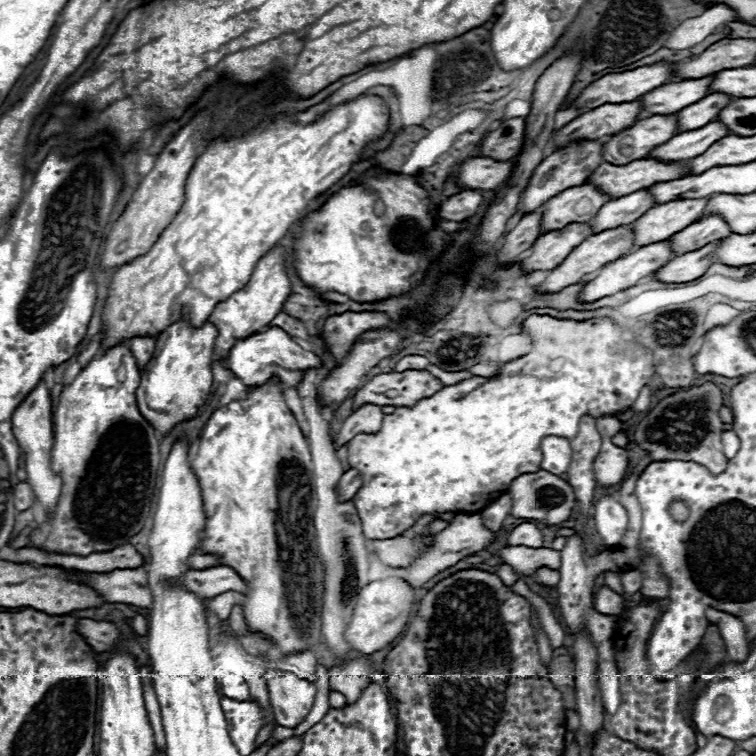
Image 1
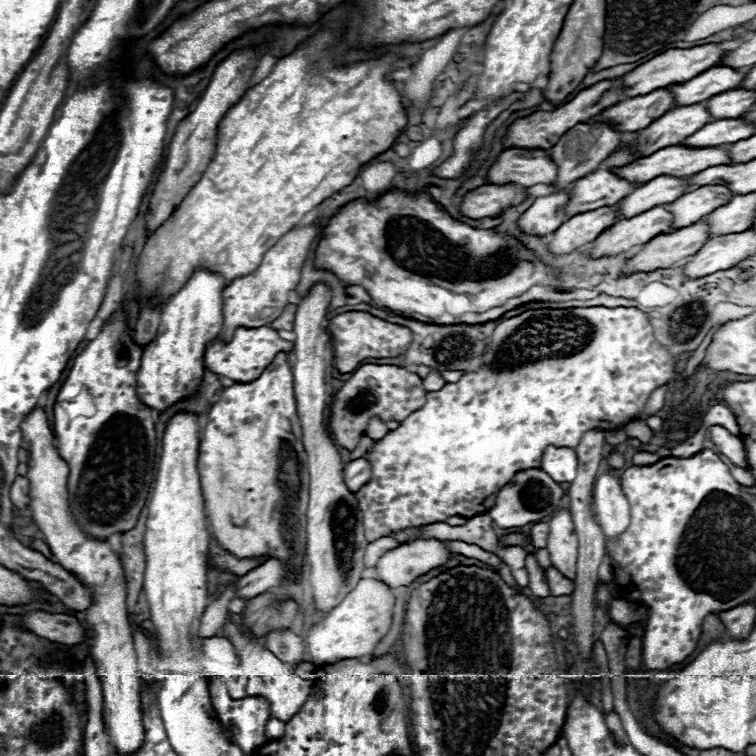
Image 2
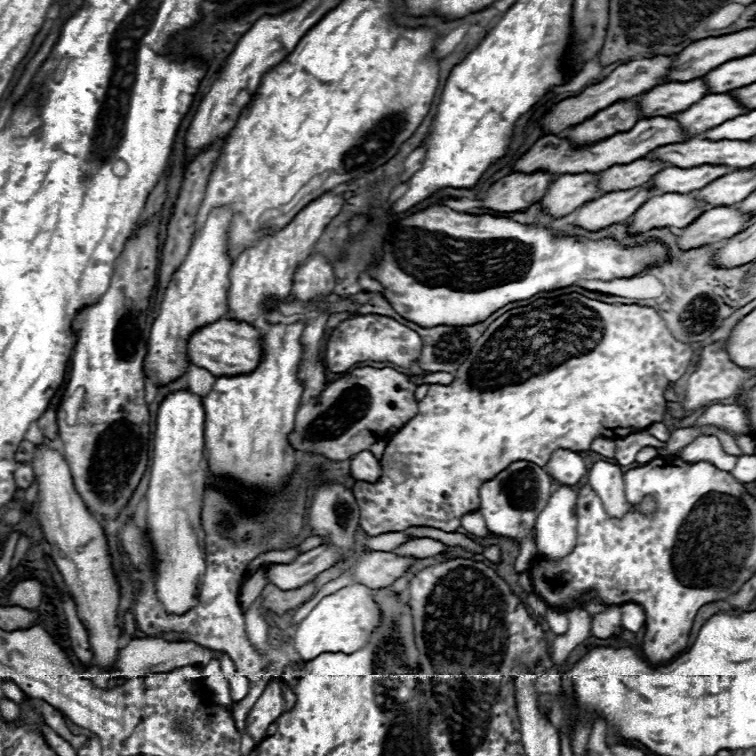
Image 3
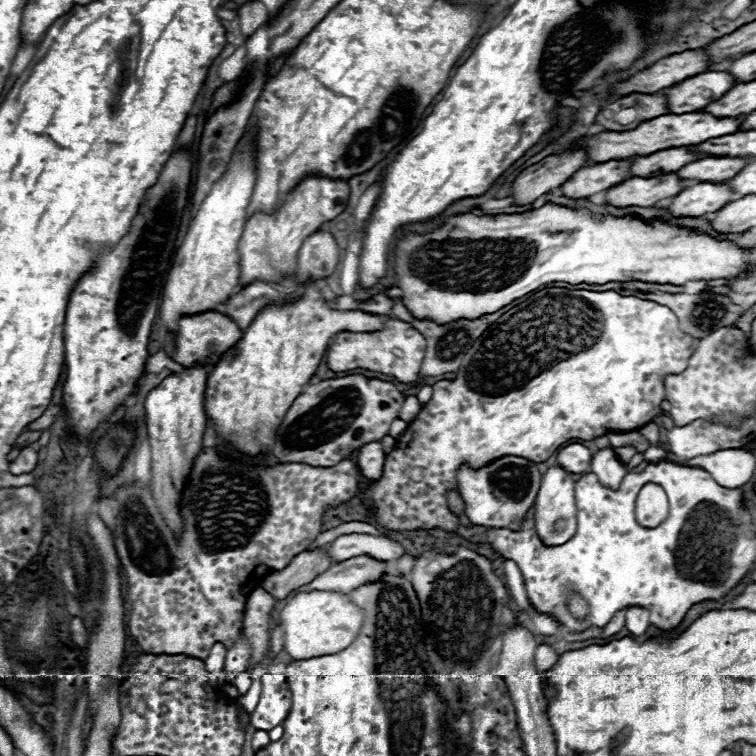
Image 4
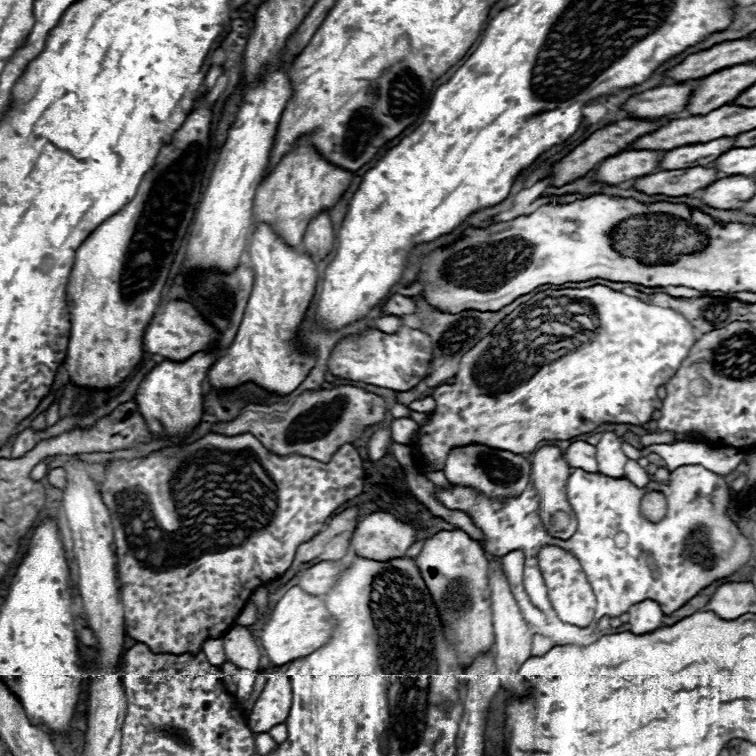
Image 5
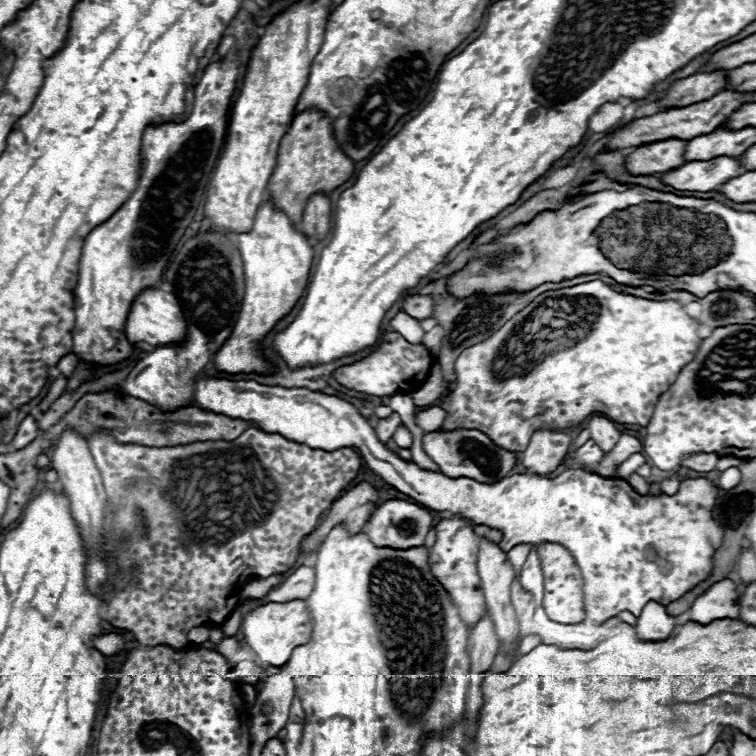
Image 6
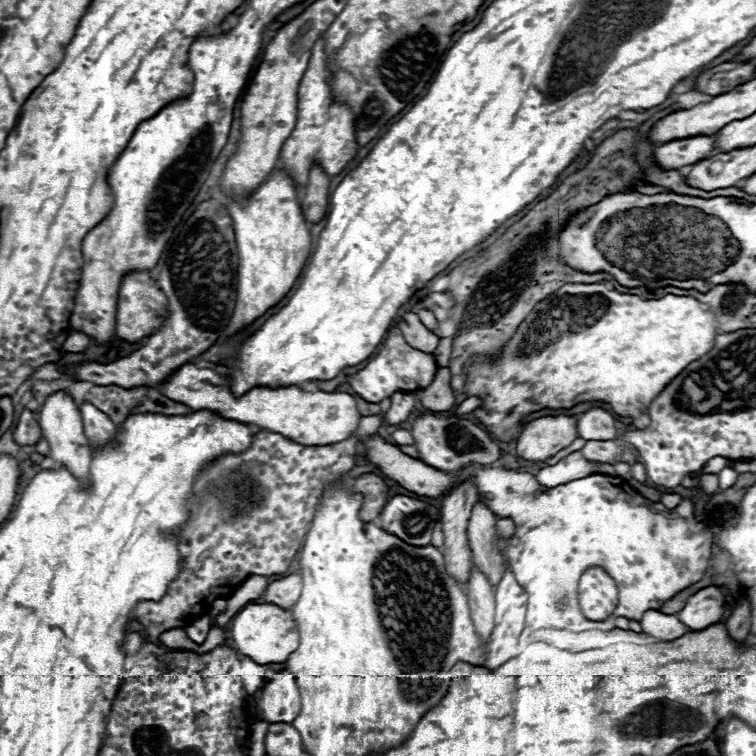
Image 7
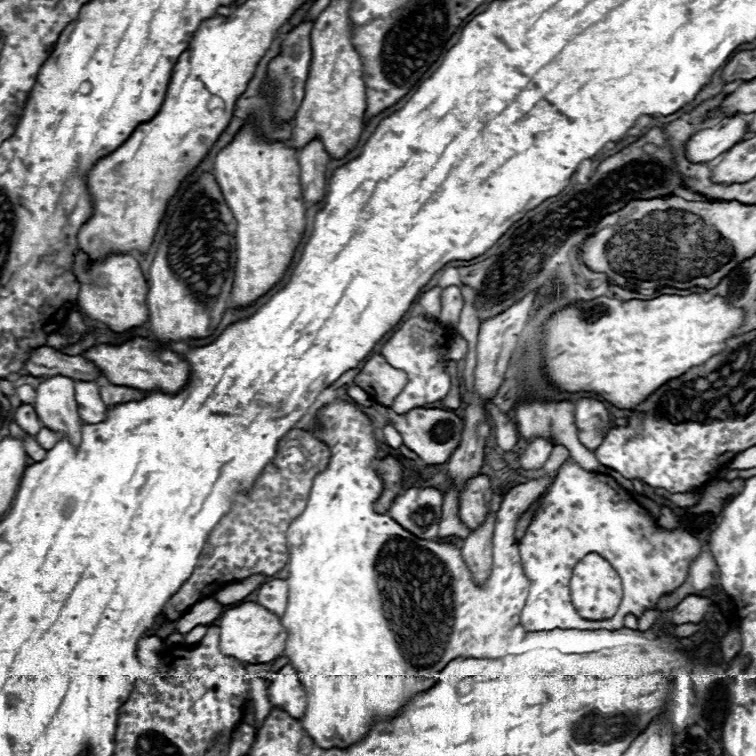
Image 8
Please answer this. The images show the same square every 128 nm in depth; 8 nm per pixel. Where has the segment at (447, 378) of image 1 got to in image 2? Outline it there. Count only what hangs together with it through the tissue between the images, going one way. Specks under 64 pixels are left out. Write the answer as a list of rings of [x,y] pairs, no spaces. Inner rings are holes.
[[[430,368],[430,374],[424,378],[424,388],[428,392],[434,392],[434,390],[440,390],[444,384],[446,384],[446,380],[442,378],[442,374],[436,368]]]

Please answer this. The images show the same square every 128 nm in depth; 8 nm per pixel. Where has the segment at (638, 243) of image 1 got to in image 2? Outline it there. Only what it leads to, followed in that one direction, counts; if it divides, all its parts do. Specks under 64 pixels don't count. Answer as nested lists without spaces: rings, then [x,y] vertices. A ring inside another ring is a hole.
[[[722,184],[702,186],[694,192],[682,194],[678,200],[668,204],[668,210],[674,214],[670,230],[674,232],[676,228],[686,228],[688,224],[698,222],[700,218],[704,218],[718,206],[724,206],[732,196],[734,196],[734,192],[730,192]]]

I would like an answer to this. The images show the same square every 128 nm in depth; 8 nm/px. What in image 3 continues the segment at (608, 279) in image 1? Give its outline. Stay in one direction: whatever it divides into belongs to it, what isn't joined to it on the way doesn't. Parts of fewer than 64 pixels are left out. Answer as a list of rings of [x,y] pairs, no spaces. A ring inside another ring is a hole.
[[[718,206],[702,212],[692,224],[688,224],[676,238],[680,250],[700,248],[704,244],[714,244],[734,234],[742,232],[748,226],[748,220],[738,214],[732,206]]]

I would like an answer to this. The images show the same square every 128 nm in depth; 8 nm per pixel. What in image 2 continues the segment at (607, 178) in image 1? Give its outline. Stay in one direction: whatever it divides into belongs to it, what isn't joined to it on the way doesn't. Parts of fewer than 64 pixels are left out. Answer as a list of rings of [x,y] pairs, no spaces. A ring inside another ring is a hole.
[[[668,146],[646,158],[638,158],[632,164],[610,168],[616,176],[634,182],[646,184],[656,176],[690,176],[710,168],[712,164],[730,164],[726,150],[722,148],[686,148],[686,146]]]

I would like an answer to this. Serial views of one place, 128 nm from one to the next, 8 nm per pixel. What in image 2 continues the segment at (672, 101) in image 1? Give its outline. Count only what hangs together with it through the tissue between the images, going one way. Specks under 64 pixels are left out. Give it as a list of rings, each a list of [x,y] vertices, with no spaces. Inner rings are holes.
[[[716,66],[700,76],[694,76],[688,82],[674,84],[668,90],[674,94],[676,106],[690,106],[708,100],[708,96],[714,96],[716,92],[724,92],[724,88],[736,88],[740,80],[744,78],[744,70],[732,70],[728,66]]]

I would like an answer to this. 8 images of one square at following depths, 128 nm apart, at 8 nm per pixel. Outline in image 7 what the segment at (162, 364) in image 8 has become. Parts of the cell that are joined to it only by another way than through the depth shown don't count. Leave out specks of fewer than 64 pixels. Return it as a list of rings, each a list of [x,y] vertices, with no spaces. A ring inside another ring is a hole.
[[[184,364],[178,368],[166,384],[158,386],[158,390],[164,392],[164,396],[170,400],[180,400],[194,410],[212,410],[222,418],[254,424],[260,430],[282,434],[284,438],[304,446],[328,446],[342,442],[356,432],[362,418],[356,408],[356,400],[344,392],[308,392],[298,386],[254,386],[236,398],[226,376],[216,374],[210,368],[196,368],[194,364]]]

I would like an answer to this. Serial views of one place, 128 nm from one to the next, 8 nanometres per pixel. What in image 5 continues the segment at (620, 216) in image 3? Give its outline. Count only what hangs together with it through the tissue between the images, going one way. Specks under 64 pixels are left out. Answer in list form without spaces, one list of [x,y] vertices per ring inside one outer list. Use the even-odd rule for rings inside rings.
[[[694,166],[694,168],[680,168],[680,170],[660,170],[634,180],[632,186],[646,196],[656,196],[656,194],[684,196],[706,188],[720,176],[722,174],[718,174],[712,166],[706,168]]]

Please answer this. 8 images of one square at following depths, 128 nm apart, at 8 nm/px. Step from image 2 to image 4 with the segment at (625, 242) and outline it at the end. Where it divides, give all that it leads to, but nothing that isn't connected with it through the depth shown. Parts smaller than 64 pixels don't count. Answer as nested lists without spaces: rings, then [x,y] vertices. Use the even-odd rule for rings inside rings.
[[[694,184],[684,188],[680,194],[674,198],[666,200],[664,208],[668,210],[670,216],[682,218],[682,216],[702,216],[708,212],[720,210],[724,204],[732,202],[736,196],[726,184]]]

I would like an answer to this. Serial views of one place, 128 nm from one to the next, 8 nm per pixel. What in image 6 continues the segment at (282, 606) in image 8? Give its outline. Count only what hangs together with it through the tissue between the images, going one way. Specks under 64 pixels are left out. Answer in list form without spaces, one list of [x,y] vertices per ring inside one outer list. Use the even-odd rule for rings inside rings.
[[[300,566],[294,574],[290,574],[286,578],[286,582],[272,588],[262,602],[264,604],[266,602],[286,602],[286,600],[294,600],[294,598],[306,600],[314,590],[314,582],[316,582],[314,568],[312,566]]]

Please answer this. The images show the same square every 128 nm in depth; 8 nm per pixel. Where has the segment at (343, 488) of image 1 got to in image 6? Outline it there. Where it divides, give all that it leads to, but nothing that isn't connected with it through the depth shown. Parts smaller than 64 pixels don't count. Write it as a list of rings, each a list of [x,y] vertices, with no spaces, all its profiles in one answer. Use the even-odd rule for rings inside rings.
[[[394,412],[392,416],[388,416],[388,418],[384,418],[384,420],[378,420],[378,424],[374,426],[374,430],[376,430],[376,436],[378,436],[378,440],[382,442],[382,444],[386,444],[390,438],[392,438],[392,434],[396,432],[396,428],[400,426],[400,416]]]

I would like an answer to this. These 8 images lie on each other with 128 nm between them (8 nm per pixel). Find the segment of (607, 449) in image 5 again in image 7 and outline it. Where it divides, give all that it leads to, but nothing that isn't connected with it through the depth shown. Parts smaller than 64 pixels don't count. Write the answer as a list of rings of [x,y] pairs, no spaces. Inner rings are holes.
[[[592,408],[584,412],[577,422],[578,436],[585,440],[613,440],[617,438],[614,418],[602,408]]]

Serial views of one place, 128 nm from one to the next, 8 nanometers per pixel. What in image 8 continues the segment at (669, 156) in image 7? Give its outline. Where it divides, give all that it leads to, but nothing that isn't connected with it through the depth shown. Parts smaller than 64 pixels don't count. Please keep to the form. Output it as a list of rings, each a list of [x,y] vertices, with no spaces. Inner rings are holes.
[[[742,114],[732,118],[722,118],[712,128],[696,132],[684,144],[684,156],[690,162],[710,162],[716,156],[724,154],[732,144],[738,144],[748,132],[748,124]]]

